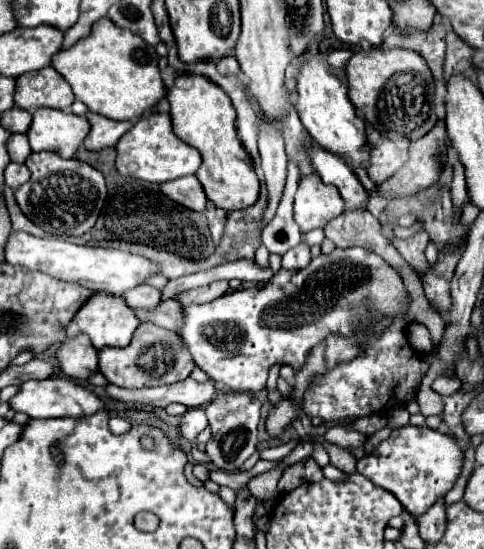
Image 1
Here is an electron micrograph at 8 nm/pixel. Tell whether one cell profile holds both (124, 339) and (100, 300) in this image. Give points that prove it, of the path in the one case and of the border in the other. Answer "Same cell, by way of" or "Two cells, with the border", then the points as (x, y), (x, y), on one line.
Same cell, by way of (115, 319)

